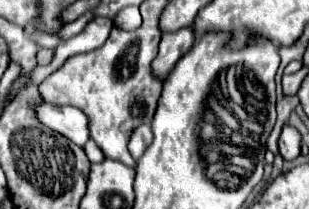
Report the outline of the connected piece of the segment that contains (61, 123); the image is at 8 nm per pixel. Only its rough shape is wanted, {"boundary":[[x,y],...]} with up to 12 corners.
{"boundary":[[34,107],[48,129],[84,145],[88,119],[76,107]]}

